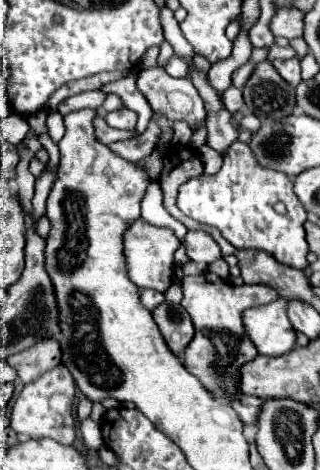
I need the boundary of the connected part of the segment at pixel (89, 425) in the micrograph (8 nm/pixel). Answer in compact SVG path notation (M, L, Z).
M90 418L82 420L82 422L80 422L80 432L82 432L84 444L86 444L88 448L98 450L98 448L104 444L102 434L100 434L100 424L94 422L94 420L90 420Z

